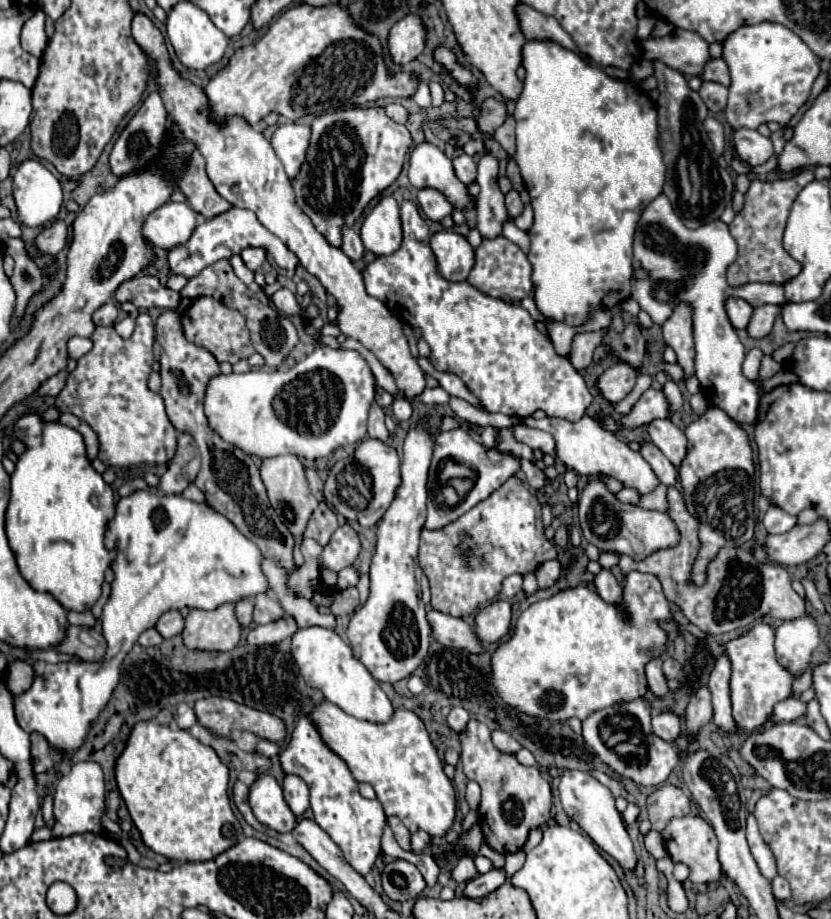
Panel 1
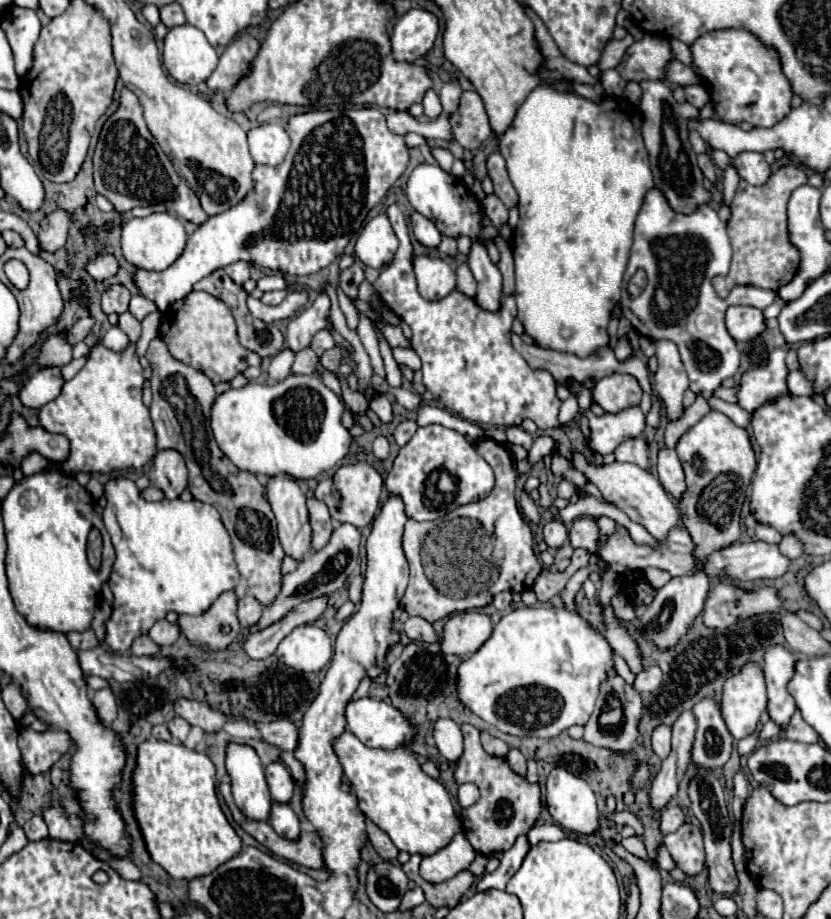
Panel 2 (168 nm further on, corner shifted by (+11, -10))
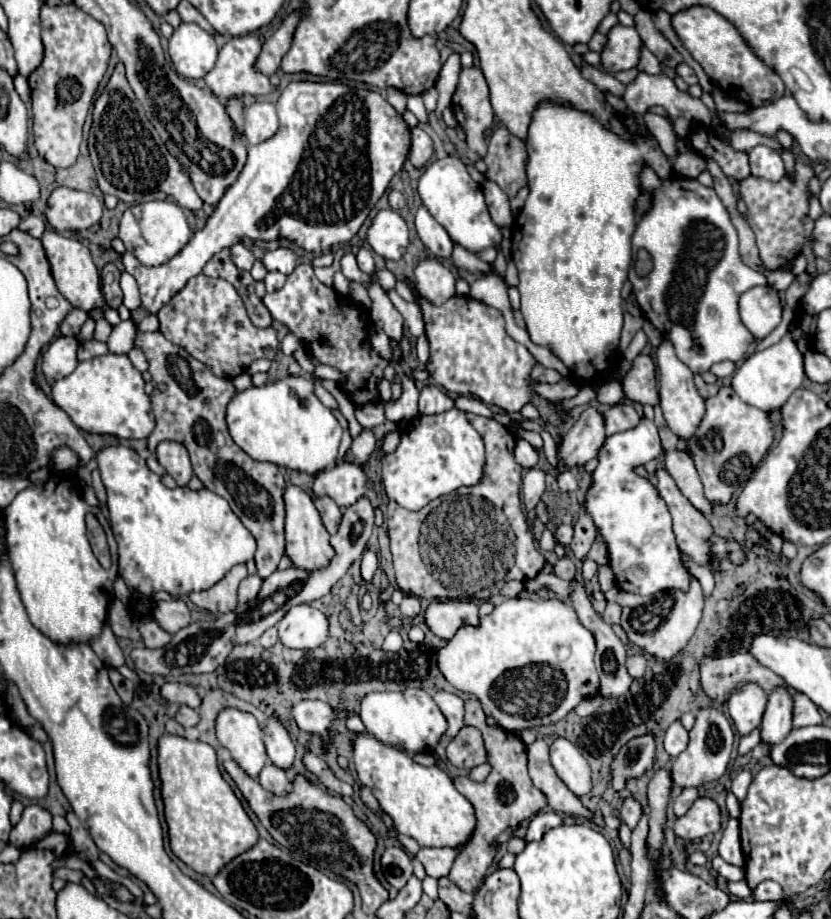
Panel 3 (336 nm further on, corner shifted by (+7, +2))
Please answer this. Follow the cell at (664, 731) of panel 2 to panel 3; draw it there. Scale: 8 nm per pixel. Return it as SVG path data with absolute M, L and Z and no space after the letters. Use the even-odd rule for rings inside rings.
M676 720L664 734L664 750L670 754L670 758L676 758L680 752L686 750L686 746L688 746L688 732Z

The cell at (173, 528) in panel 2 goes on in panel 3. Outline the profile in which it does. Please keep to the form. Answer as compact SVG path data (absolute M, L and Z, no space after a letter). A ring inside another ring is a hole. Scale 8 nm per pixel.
M110 446L96 454L96 462L102 474L102 482L106 486L108 494L108 512L110 512L110 526L114 532L114 538L118 542L118 554L120 554L120 566L118 574L126 582L126 586L132 592L134 610L130 610L136 618L146 618L152 612L152 596L160 590L170 592L174 598L188 596L192 592L202 592L212 588L230 568L238 564L246 564L254 558L256 552L256 540L250 536L250 532L242 526L238 516L230 510L228 502L202 488L202 490L190 490L190 488L166 488L160 482L160 476L156 476L152 470L148 470L146 460L140 458L134 450L126 446Z

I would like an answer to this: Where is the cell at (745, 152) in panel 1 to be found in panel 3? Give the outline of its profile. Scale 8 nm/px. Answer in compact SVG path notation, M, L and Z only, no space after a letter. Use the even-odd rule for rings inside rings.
M762 144L754 146L748 152L748 158L750 158L750 168L754 176L778 182L786 174L780 154L768 146L762 146Z

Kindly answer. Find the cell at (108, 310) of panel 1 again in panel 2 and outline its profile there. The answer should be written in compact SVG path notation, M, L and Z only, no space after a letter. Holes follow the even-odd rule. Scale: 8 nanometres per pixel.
M84 316L84 318L80 318L70 330L68 330L68 336L66 336L66 340L74 346L74 344L78 344L78 342L82 342L86 336L88 336L88 332L92 330L92 324L94 324L94 320L90 318L90 316Z

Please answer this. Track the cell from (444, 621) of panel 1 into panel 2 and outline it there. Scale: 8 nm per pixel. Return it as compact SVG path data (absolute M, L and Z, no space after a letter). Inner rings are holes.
M420 616L408 618L408 620L404 622L402 632L404 632L412 642L420 642L420 640L424 640L424 642L438 642L438 640L440 640L440 636L434 632L432 624L426 622L426 620L420 618Z

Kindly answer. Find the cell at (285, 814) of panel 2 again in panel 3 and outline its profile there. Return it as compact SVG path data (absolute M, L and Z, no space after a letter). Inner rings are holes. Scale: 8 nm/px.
M266 764L266 768L260 772L258 782L264 790L268 790L276 796L286 796L292 786L286 778L286 772L282 772L280 768L274 768L274 764Z

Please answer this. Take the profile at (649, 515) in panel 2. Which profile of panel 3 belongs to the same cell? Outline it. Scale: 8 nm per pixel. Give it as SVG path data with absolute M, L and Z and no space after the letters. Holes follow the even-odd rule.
M660 466L656 470L656 478L658 496L666 502L672 516L672 530L678 548L686 552L696 564L710 568L710 550L706 548L706 538L712 536L712 528L708 520L682 496L666 468Z

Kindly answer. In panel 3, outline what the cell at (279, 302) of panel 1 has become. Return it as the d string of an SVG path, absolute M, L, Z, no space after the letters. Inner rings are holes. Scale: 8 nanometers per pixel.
M268 272L266 278L264 278L264 284L266 284L266 292L276 292L284 286L286 282L286 276L280 274L280 272Z

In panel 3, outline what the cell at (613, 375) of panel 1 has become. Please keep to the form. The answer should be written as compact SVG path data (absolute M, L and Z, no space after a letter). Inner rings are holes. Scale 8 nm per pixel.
M638 356L630 370L622 378L622 390L624 396L632 402L640 404L658 404L658 392L656 392L656 366L650 356Z

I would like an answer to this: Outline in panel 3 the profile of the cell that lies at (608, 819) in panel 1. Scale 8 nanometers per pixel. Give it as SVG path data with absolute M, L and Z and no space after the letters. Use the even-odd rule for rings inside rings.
M556 738L550 746L550 762L556 776L580 798L592 790L592 770L580 750L566 738Z

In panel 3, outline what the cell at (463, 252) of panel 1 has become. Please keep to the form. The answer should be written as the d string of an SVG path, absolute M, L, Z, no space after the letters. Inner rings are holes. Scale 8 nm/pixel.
M424 258L418 262L416 270L416 290L422 298L442 304L456 294L456 278L454 274L436 258Z

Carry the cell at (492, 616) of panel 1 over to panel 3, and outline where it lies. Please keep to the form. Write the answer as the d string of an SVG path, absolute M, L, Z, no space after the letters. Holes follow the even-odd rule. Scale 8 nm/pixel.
M472 600L432 602L424 612L428 628L442 640L450 640L462 626L478 626L478 604Z

